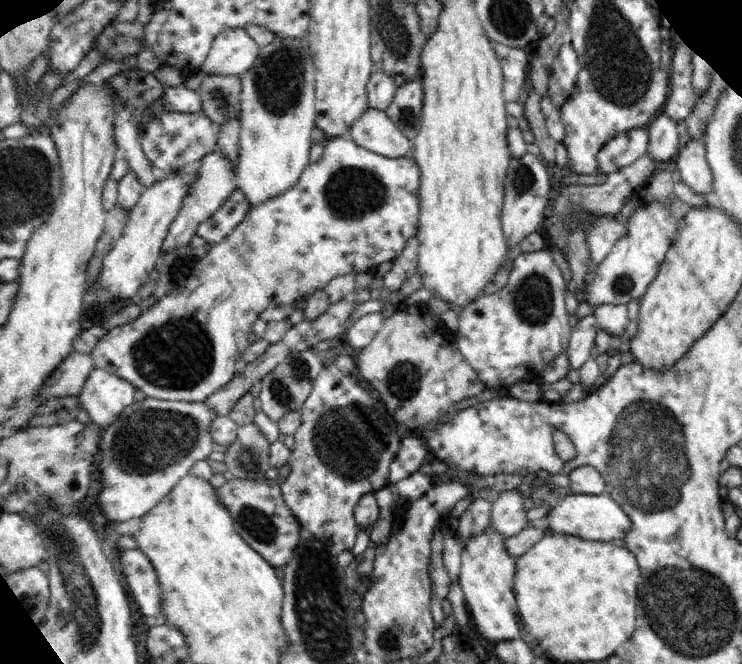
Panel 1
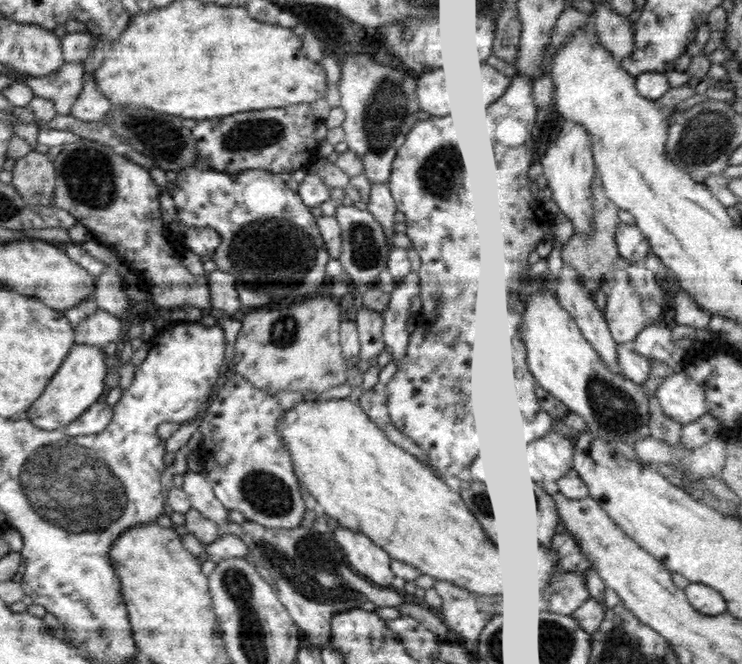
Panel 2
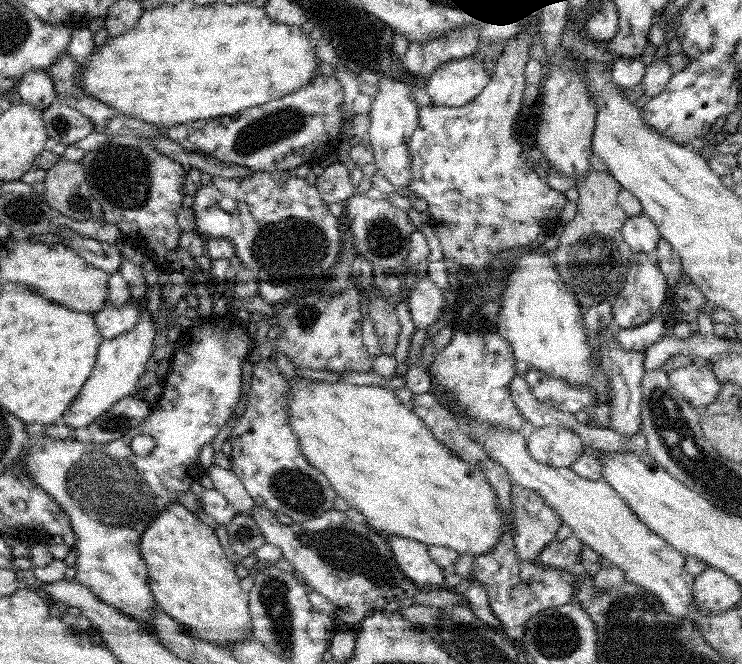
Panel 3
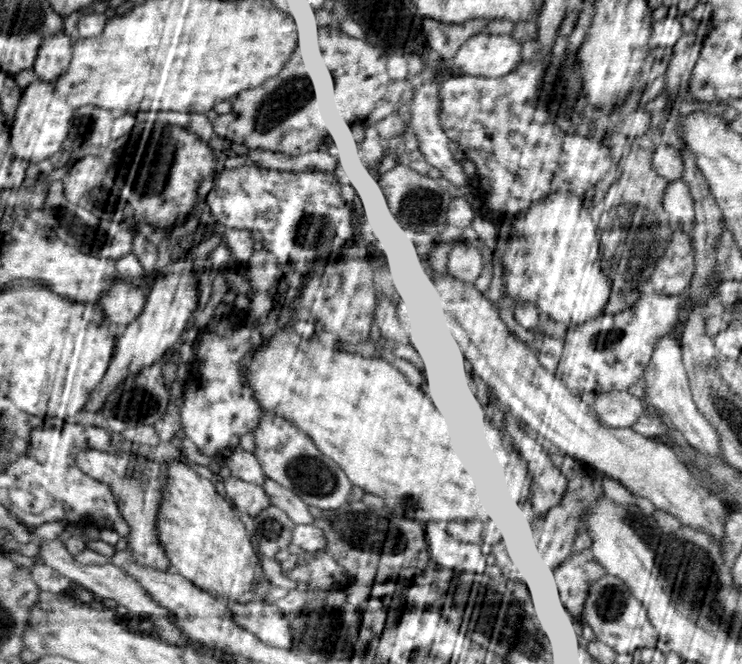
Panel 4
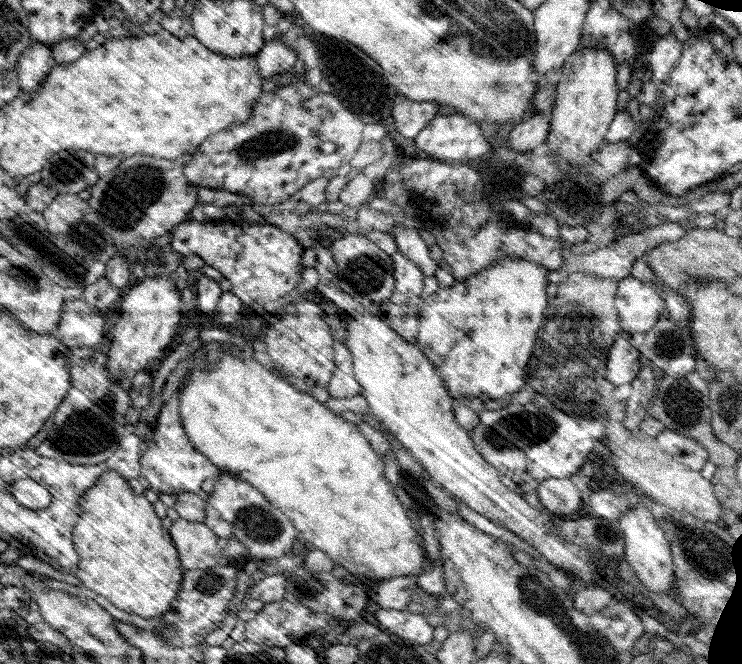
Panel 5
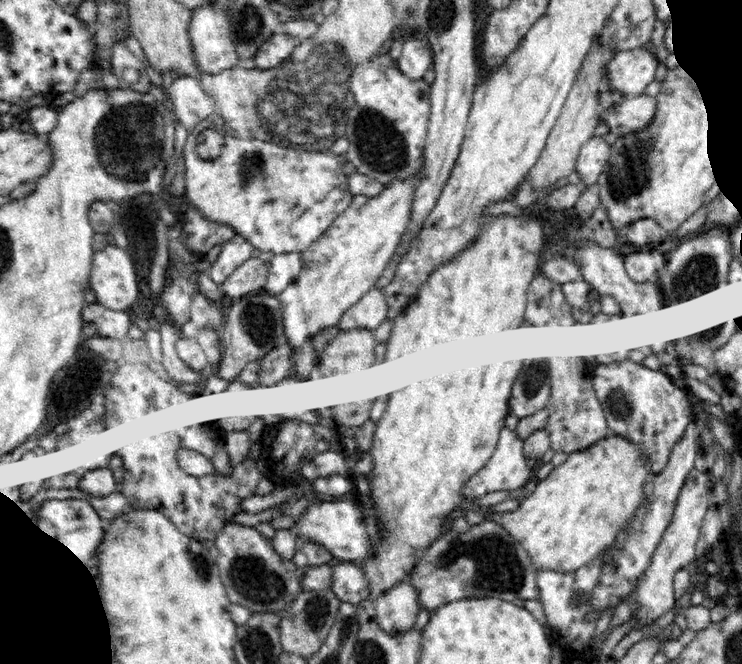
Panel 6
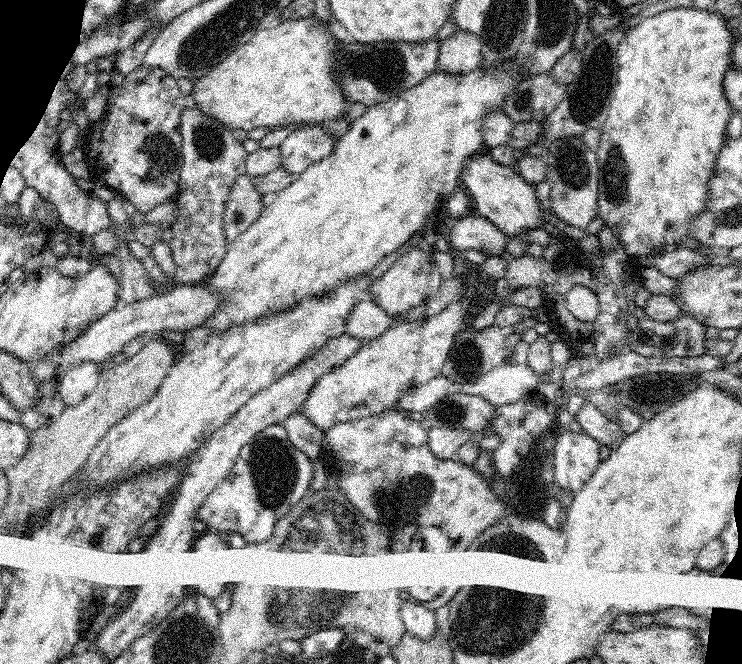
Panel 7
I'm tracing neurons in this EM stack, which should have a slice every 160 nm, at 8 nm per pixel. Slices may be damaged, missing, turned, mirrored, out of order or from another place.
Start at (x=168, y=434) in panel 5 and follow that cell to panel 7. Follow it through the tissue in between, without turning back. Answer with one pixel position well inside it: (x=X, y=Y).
(x=309, y=145)

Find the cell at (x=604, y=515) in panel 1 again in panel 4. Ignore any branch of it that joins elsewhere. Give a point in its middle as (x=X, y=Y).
(x=172, y=300)

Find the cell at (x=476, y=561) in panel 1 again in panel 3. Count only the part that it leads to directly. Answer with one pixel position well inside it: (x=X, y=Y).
(x=60, y=274)

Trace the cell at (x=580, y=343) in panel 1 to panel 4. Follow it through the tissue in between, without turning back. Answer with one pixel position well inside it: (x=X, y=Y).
(x=242, y=465)

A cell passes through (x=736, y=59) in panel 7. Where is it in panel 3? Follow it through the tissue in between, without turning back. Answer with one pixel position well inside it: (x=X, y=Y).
(x=37, y=89)

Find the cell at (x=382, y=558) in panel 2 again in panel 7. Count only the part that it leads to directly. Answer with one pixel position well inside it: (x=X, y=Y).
(x=82, y=380)

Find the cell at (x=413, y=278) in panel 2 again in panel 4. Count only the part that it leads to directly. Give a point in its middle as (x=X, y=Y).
(x=465, y=264)

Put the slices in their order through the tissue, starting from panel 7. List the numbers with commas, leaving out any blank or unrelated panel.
7, 6, 5, 4, 3, 2, 1

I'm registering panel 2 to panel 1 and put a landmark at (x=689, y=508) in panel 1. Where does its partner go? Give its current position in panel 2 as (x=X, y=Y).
(x=5, y=488)

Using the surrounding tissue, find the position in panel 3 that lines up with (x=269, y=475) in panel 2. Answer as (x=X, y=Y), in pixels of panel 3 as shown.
(x=303, y=469)

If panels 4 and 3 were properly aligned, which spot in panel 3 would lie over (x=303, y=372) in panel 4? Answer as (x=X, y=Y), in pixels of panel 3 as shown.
(x=284, y=387)

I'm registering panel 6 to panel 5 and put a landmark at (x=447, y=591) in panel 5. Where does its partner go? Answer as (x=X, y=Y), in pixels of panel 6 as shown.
(x=540, y=143)

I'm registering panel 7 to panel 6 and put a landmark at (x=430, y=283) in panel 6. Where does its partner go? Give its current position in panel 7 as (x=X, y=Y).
(x=291, y=330)

